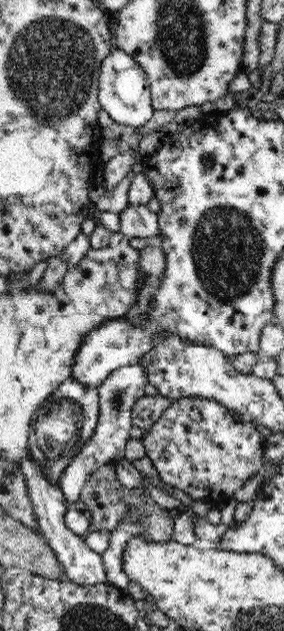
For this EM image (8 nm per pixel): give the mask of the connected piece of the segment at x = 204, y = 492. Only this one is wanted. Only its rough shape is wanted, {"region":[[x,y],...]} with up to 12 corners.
{"region":[[174,399],[141,443],[166,494],[220,508],[265,461],[254,421]]}

